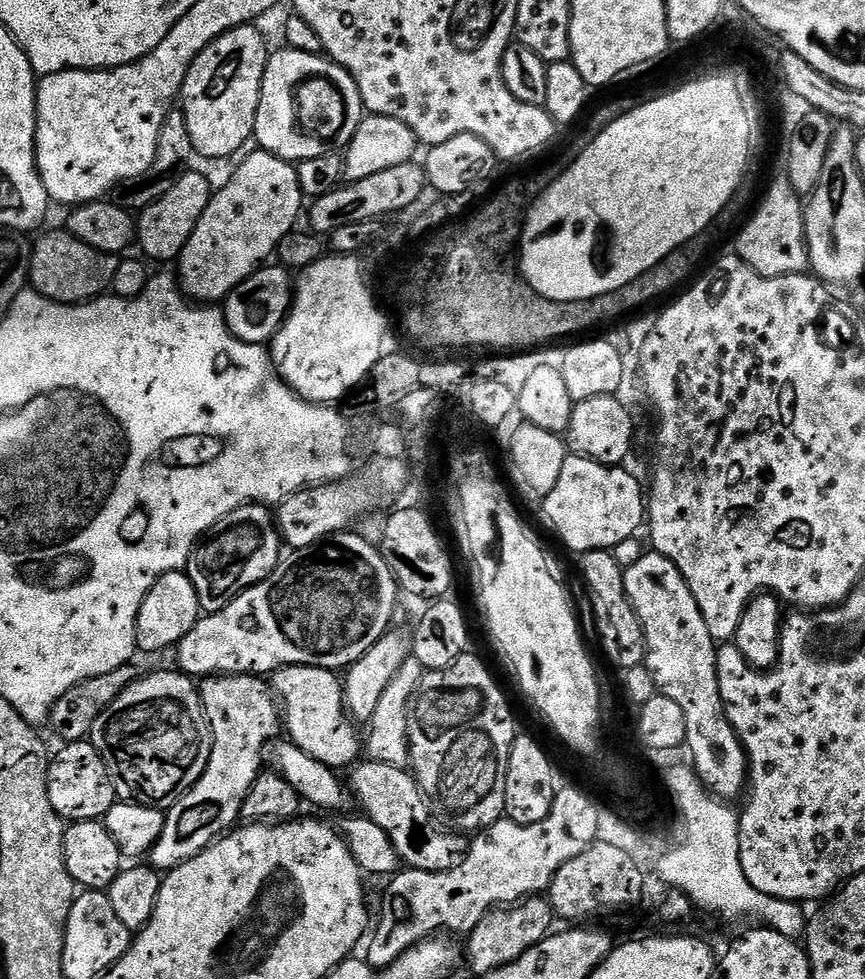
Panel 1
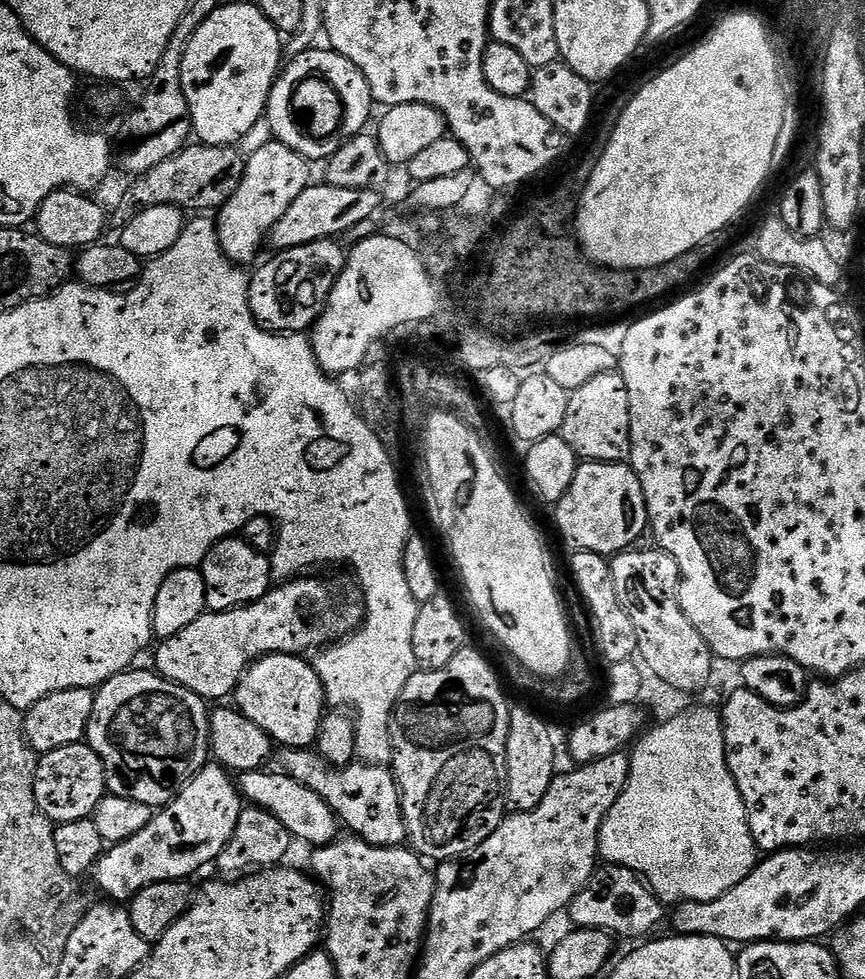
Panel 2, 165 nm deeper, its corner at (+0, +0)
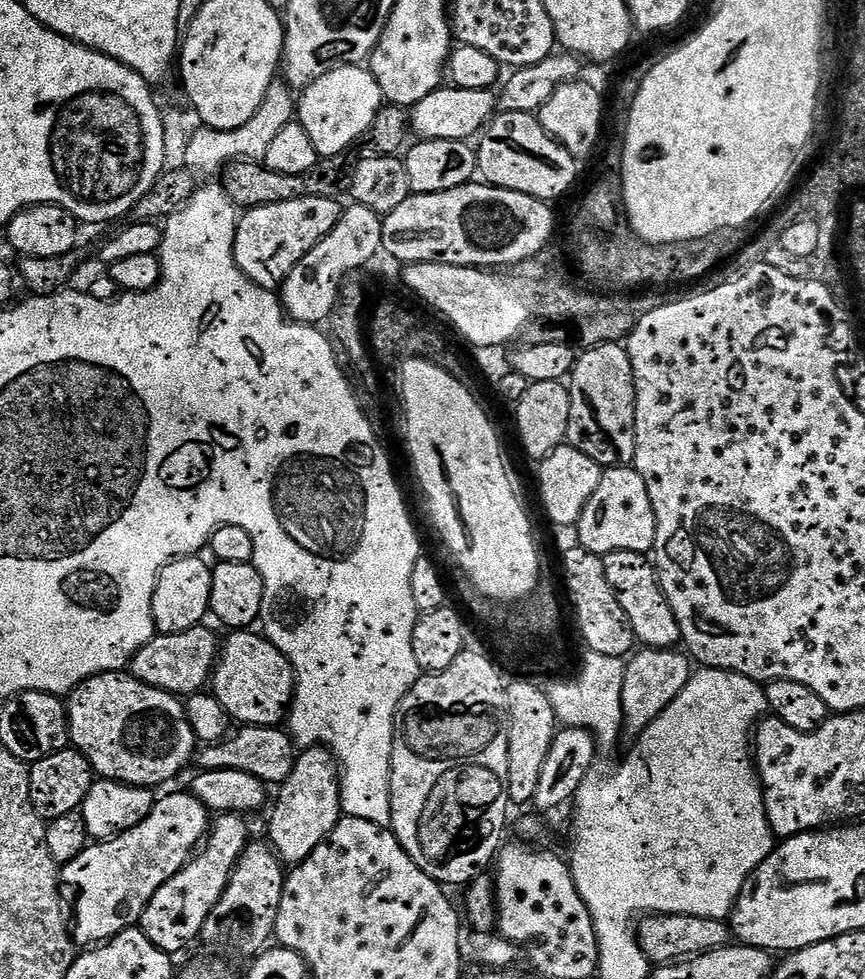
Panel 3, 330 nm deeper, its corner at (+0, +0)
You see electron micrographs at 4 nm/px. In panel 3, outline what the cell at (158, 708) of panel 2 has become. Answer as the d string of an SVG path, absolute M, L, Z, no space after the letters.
M124 670L92 676L75 688L66 700L71 747L82 752L92 763L93 773L97 777L116 780L135 788L159 789L159 784L174 779L191 760L193 763L198 752L198 741L184 706L185 701L181 697L150 686Z

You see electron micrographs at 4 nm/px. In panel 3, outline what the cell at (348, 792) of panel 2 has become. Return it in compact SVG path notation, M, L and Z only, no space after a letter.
M249 724L237 727L218 744L201 747L198 752L198 764L200 760L199 767L203 770L242 770L246 774L254 774L254 778L263 780L265 785L279 786L286 778L290 778L290 770L294 770L297 755L298 749L291 735L283 727L267 728Z

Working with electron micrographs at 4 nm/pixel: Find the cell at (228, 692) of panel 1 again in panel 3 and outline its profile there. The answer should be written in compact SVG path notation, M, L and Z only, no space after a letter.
M184 790L172 792L169 796L161 795L152 808L152 813L138 826L134 826L134 830L123 832L112 840L89 843L84 852L78 854L78 858L74 858L62 868L63 883L73 884L80 891L80 897L76 900L76 924L74 920L75 943L80 946L95 946L117 936L122 930L139 925L150 898L154 898L158 889L170 882L174 874L184 869L184 865L192 859L209 832L208 807L197 796L193 796L191 791Z

